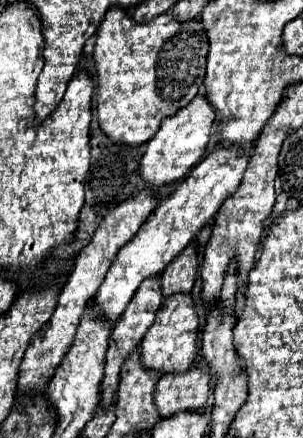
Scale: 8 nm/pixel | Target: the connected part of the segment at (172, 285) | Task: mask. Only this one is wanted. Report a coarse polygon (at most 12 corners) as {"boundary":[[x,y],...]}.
{"boundary":[[193,241],[161,273],[163,297],[191,293],[197,279]]}

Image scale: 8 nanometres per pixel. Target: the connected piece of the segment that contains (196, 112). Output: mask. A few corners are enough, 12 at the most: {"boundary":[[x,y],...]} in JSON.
{"boundary":[[195,95],[145,143],[141,177],[179,181],[207,149],[215,109]]}

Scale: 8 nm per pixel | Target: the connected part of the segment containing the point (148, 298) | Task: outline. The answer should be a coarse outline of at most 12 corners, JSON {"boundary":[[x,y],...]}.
{"boundary":[[159,277],[139,285],[109,337],[101,405],[163,303]]}

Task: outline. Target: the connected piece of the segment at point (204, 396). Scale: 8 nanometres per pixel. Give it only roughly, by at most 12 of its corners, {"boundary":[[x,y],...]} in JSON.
{"boundary":[[191,367],[157,381],[161,417],[203,409],[211,373]]}

